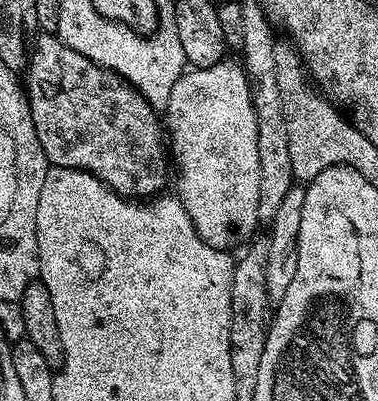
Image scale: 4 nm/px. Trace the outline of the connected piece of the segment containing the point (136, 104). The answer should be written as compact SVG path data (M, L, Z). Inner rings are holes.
M42 31L33 42L29 66L23 72L23 88L39 146L43 146L43 154L52 167L89 172L120 196L153 198L166 191L165 183L171 180L171 156L167 151L162 121L129 81L91 62L91 58L83 58L83 54L71 50L71 46L63 43L52 31Z

